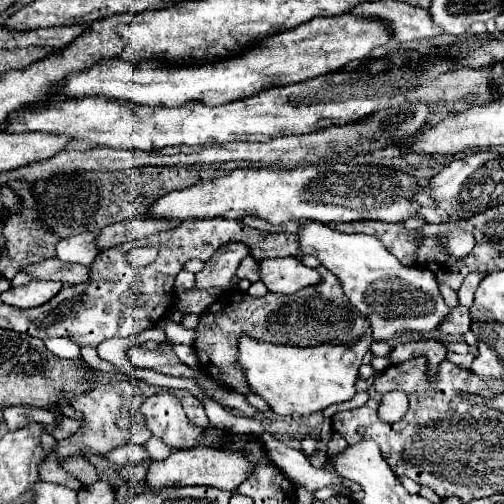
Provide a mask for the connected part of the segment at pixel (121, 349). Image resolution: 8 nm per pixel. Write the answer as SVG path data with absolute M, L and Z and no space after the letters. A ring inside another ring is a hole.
M107 339L97 347L97 353L101 359L111 361L115 367L119 367L121 371L127 371L131 377L135 377L137 369L129 363L125 351L133 345L133 339Z

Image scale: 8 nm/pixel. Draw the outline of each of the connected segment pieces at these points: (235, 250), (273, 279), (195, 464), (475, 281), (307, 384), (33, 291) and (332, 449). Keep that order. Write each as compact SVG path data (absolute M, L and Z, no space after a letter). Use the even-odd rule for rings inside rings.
M229 243L217 249L217 253L205 263L205 269L195 275L195 281L197 281L195 287L197 289L203 289L203 287L227 289L231 277L235 275L237 265L247 255L249 255L249 249L245 249L245 245L241 243Z
M277 257L277 259L265 259L259 261L261 269L261 283L271 293L295 293L303 287L317 285L321 277L317 275L315 269L305 267L299 259L295 257Z
M199 447L189 451L175 451L163 461L153 461L149 465L147 477L143 481L145 491L155 491L163 487L185 487L185 485L211 485L217 489L235 489L239 483L243 483L253 471L253 465L247 463L245 457L239 453L213 449L213 447Z
M469 273L461 285L461 289L457 291L457 297L459 297L459 305L465 305L469 307L473 303L473 293L477 289L477 285L481 283L481 279L485 277L485 273Z
M371 333L351 345L317 345L295 347L263 343L249 335L239 341L239 365L247 379L249 389L259 395L275 415L309 415L323 411L333 403L343 403L355 395L357 369L367 353L367 345L373 343Z
M29 281L21 287L11 287L9 291L1 293L1 301L19 307L19 309L31 309L47 303L55 293L59 293L63 285L59 281Z
M333 433L331 441L329 441L329 447L327 447L327 455L331 455L331 453L339 453L339 451L343 451L345 447L347 447L345 437L343 437L341 433Z

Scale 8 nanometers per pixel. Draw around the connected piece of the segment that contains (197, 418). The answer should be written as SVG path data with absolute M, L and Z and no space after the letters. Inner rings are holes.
M179 389L179 399L181 399L183 409L191 423L207 429L209 427L209 419L202 403L197 397L193 397L189 391L181 391L181 389Z

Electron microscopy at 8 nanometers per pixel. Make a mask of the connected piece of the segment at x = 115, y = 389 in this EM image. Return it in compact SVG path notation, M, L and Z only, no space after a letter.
M95 381L95 383L91 383L89 391L71 397L71 405L83 413L83 419L81 419L83 425L71 437L57 441L53 453L45 453L45 457L39 465L39 479L59 483L59 485L65 485L65 487L77 491L77 489L81 489L81 481L73 473L65 471L61 461L65 461L67 457L75 457L75 455L103 457L109 451L113 451L121 445L127 445L127 443L143 445L151 437L151 431L147 427L133 425L133 413L141 407L143 399L145 399L145 381L139 381L139 383L131 383L131 381L111 381L111 383L101 381L101 383L97 383Z

